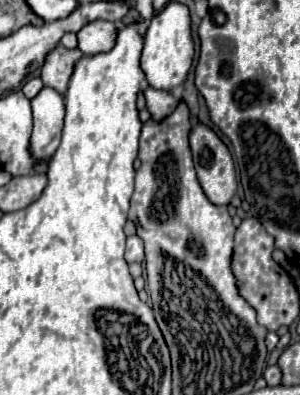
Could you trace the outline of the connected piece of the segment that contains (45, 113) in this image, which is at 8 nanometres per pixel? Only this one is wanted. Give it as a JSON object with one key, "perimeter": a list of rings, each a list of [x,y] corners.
{"perimeter":[[[43,88],[33,100],[33,134],[29,152],[35,162],[49,162],[61,142],[65,102],[63,96],[51,88]]]}

